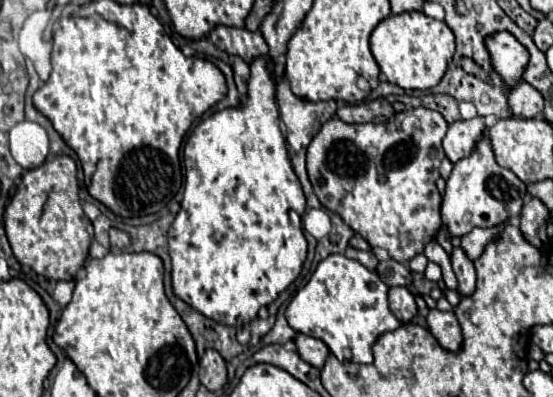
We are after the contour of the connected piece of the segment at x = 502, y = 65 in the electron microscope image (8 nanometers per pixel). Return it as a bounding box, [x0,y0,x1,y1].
[486,30,530,88]

